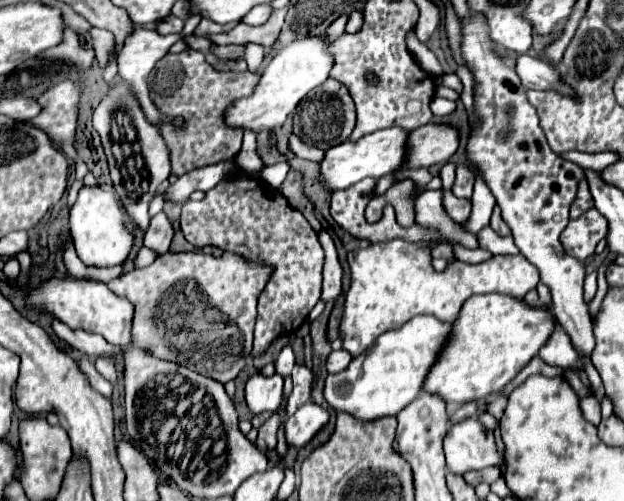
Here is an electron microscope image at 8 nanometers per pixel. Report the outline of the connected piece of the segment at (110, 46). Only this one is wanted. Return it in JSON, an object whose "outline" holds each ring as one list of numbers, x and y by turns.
{"outline":[[92,27,92,29,88,31,88,35,90,35,92,47,94,47,94,51,96,51,96,61,98,61,100,67,104,69,106,63,108,63,108,55,110,55,112,51,116,51,116,49,114,49,114,37,112,37,106,29,98,29,98,27]]}

